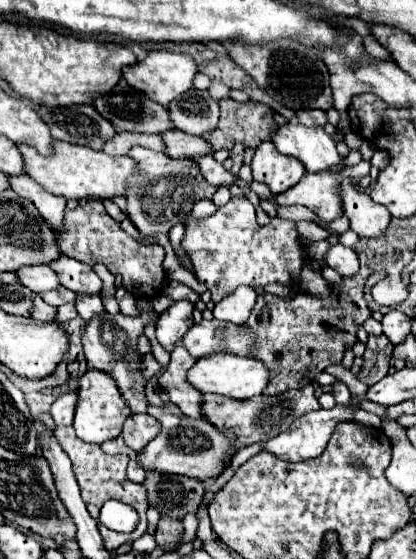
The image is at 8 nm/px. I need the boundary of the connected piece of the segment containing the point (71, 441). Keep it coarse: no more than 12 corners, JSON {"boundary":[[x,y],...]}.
{"boundary":[[53,430],[73,462],[89,514],[107,500],[139,514],[131,542],[147,530],[147,490],[127,480],[127,456],[109,456],[77,438]]}

